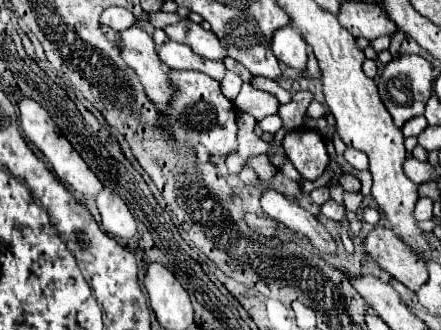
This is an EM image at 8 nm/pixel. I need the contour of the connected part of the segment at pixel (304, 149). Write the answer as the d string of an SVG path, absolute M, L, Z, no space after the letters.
M299 128L283 138L283 148L287 158L293 162L297 172L315 182L329 164L329 154L325 150L323 136L311 128Z

